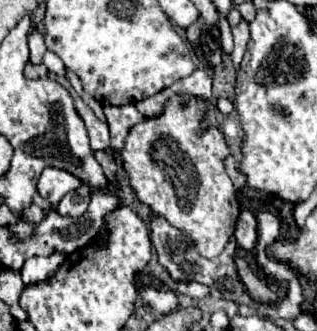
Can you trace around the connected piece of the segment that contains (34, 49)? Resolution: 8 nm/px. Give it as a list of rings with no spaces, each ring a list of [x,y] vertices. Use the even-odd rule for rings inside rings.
[[[31,26],[31,30],[29,30],[29,50],[31,50],[31,62],[39,62],[41,58],[43,58],[43,54],[47,52],[47,46],[45,46],[45,38],[43,38],[43,34],[35,28],[35,26]]]

